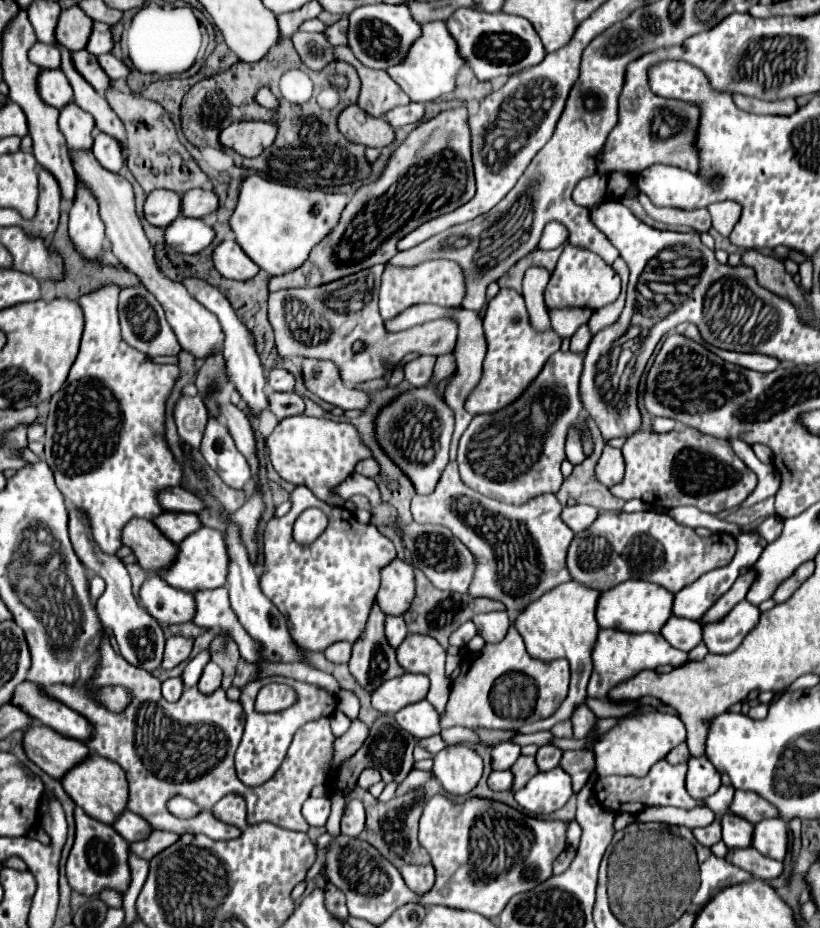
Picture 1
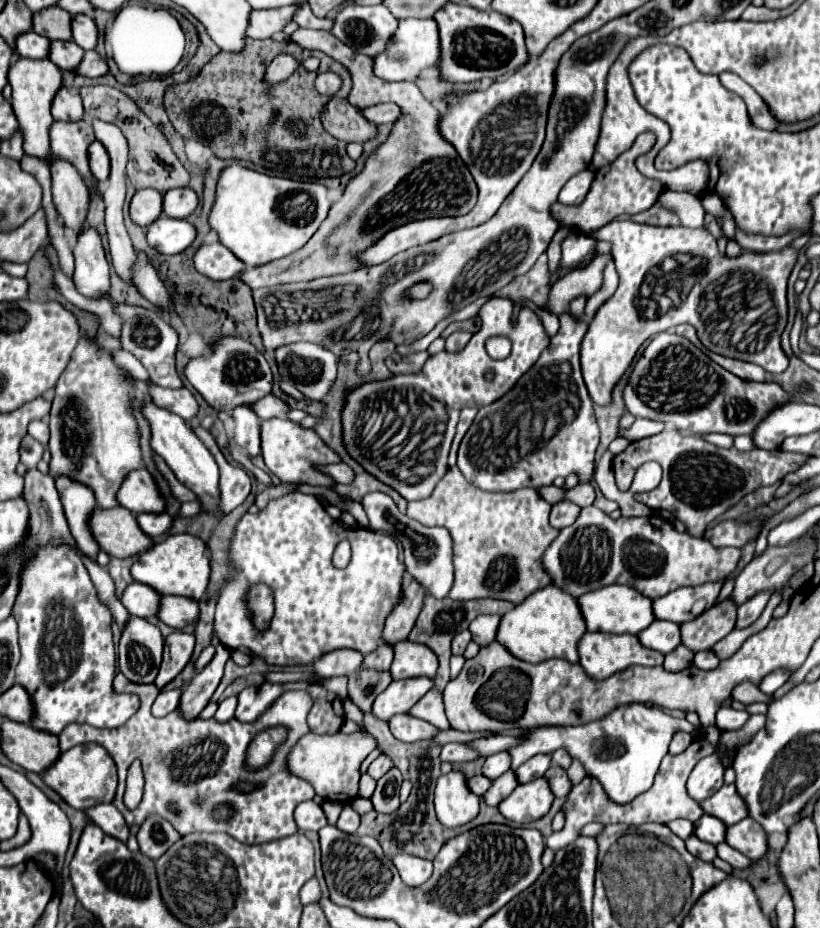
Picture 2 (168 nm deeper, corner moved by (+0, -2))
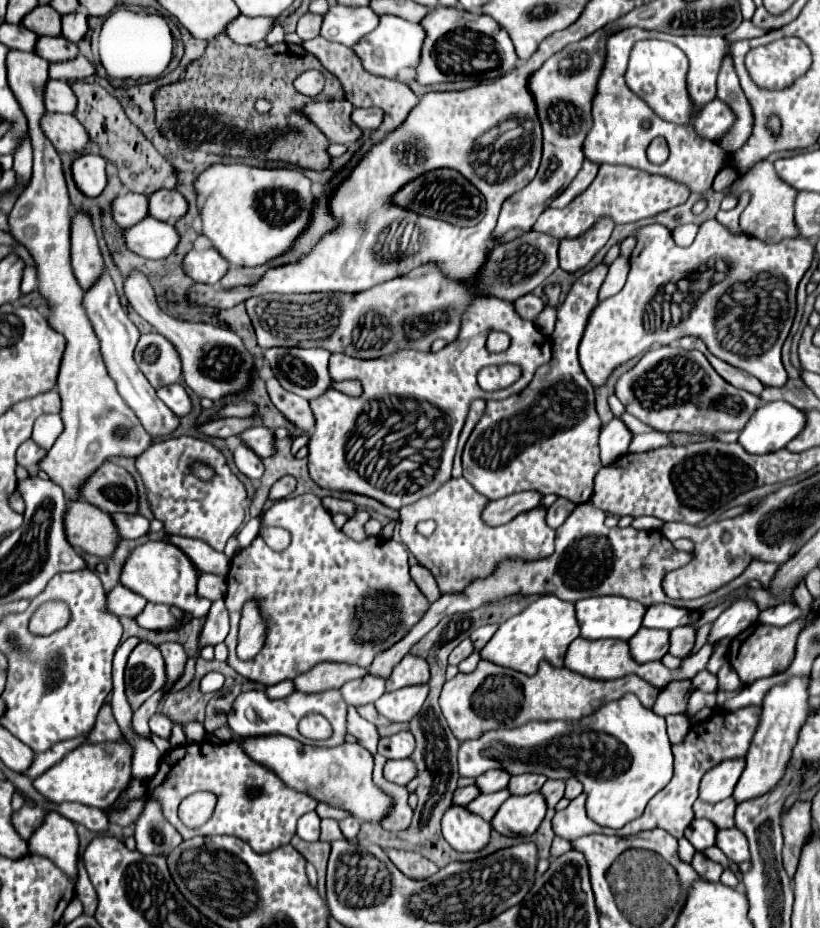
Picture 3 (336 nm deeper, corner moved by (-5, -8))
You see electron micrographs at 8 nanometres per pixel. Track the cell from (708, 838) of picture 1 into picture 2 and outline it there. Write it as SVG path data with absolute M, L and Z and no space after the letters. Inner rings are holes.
M692 834L686 840L686 848L692 850L692 854L704 862L712 862L716 858L716 846L712 846L710 842L700 842L700 838L696 838L696 834Z

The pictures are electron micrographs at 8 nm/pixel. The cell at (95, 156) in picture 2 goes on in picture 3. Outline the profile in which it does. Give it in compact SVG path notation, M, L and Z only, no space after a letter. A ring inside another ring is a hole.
M89 154L89 156L79 156L73 160L71 174L75 180L75 186L79 192L83 192L89 198L95 198L103 192L107 184L105 176L105 160L99 154Z

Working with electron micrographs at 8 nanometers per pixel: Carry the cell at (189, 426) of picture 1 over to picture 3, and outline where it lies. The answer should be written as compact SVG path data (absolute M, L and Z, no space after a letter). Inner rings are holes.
M171 384L171 386L163 386L157 390L157 396L159 400L165 402L165 406L169 410L173 410L179 418L189 414L191 410L191 398L189 394L185 392L185 388L181 384Z

